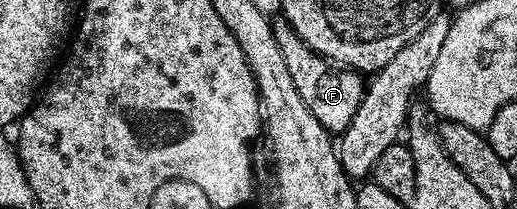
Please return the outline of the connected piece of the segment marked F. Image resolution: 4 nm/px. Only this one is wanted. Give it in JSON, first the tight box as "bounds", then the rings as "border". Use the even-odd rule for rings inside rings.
{"bounds":[273,20,364,136],"border":[[[285,20],[275,21],[273,28],[276,44],[280,44],[280,53],[288,67],[288,76],[292,76],[292,84],[296,84],[300,100],[304,100],[304,108],[308,108],[308,112],[312,112],[312,116],[320,120],[322,127],[331,136],[341,136],[349,128],[352,116],[356,116],[356,108],[360,108],[364,89],[363,75],[353,70],[339,68],[308,49]]]}

